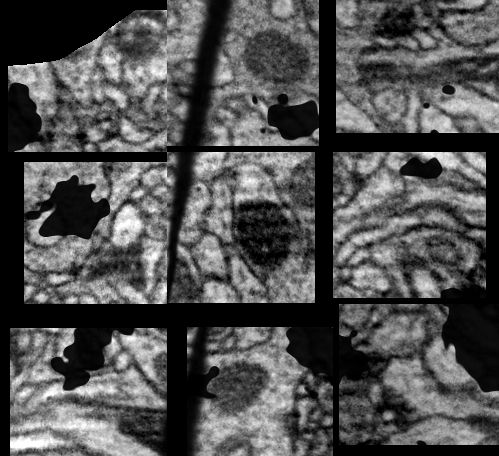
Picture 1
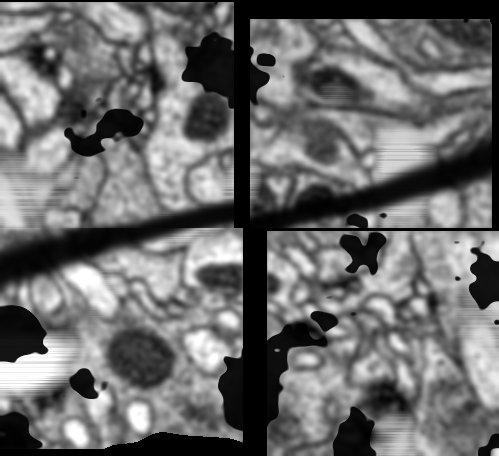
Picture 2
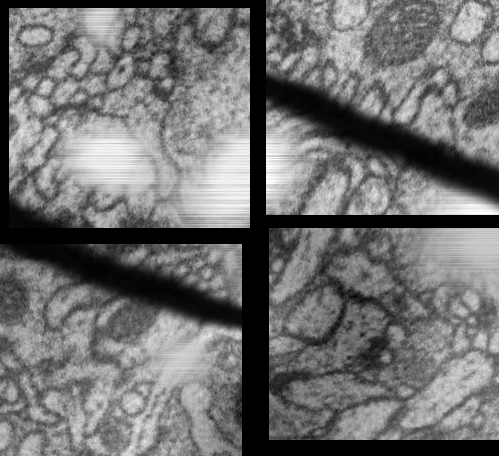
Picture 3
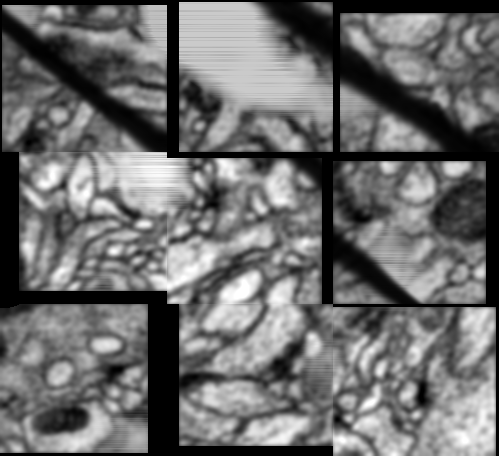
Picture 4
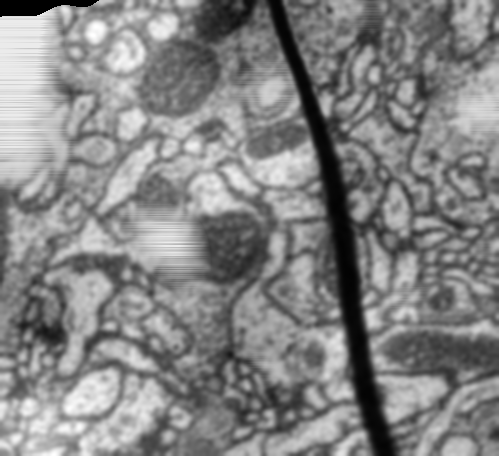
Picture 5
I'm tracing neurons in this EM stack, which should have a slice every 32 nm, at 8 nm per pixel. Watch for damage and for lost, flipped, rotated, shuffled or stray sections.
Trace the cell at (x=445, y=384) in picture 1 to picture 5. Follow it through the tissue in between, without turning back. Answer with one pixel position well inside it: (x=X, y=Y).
(x=92, y=395)

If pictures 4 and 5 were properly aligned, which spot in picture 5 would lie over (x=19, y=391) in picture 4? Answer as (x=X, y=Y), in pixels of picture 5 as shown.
(x=232, y=117)

